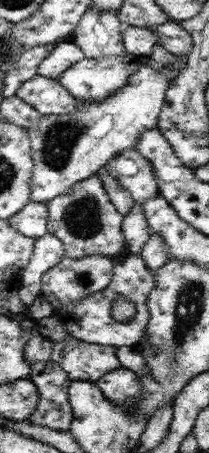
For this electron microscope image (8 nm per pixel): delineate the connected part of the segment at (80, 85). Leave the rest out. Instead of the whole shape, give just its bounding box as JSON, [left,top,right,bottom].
[59,49,142,106]

